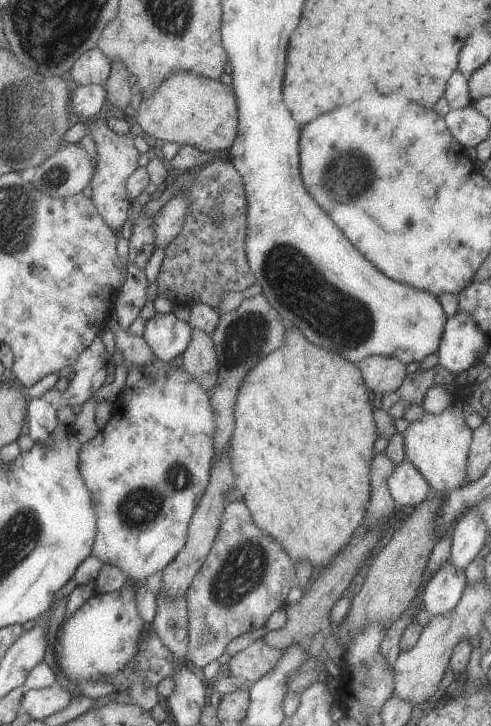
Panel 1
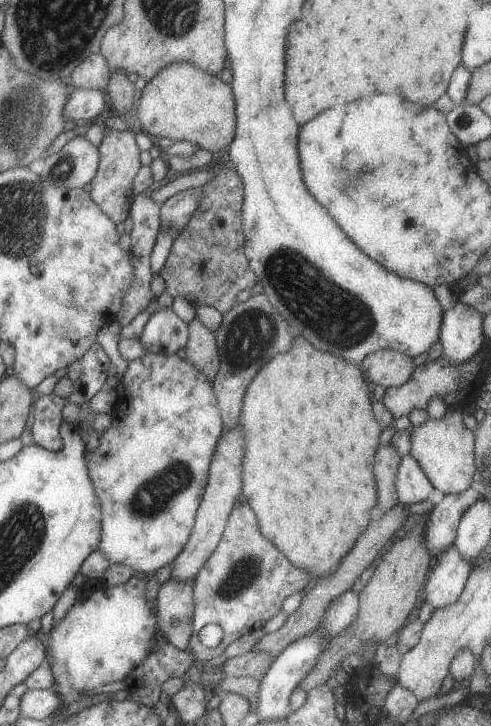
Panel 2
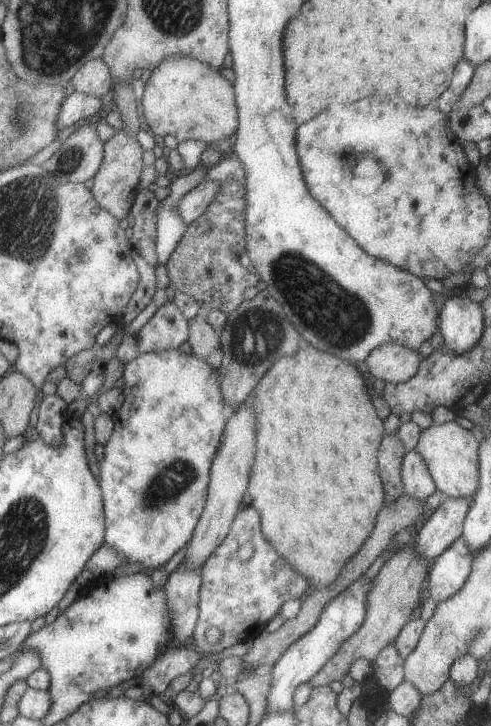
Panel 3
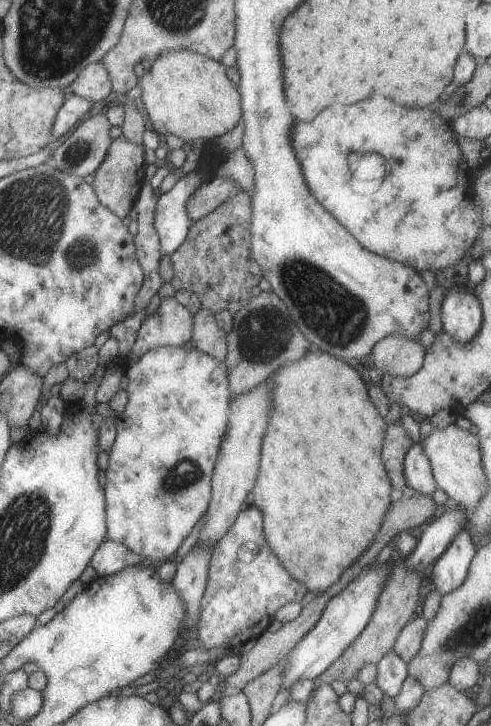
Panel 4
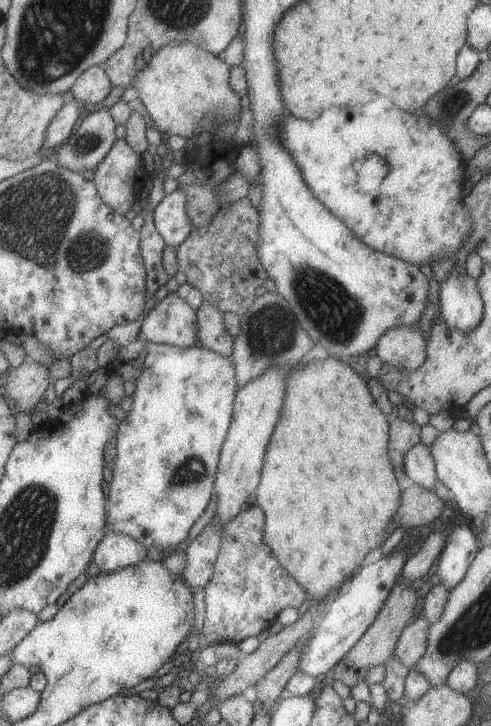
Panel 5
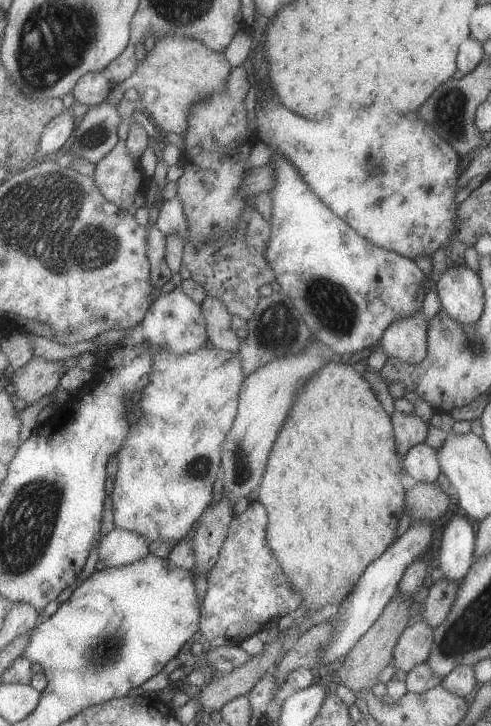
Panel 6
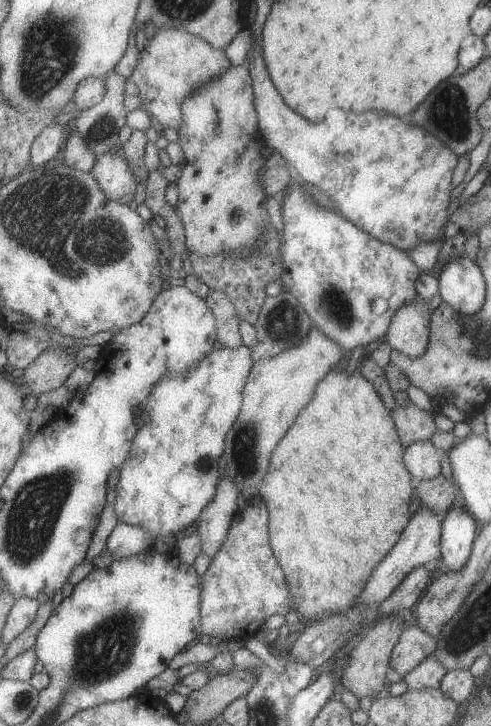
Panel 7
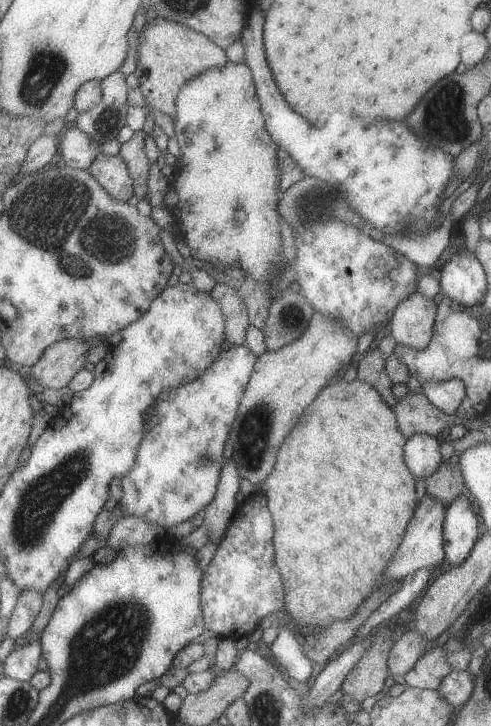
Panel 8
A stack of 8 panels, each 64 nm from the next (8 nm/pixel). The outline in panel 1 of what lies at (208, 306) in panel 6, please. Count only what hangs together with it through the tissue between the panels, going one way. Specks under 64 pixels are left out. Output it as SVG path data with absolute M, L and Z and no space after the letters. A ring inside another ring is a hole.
M194 328L190 344L183 352L182 367L204 390L211 392L219 376L219 360L216 346L210 334Z

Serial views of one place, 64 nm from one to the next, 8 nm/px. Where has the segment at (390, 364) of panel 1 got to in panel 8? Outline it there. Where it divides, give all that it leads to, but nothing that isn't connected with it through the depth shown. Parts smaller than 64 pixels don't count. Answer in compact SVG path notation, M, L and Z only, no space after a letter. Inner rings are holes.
M414 292L394 310L389 321L390 336L402 347L423 350L433 338L436 314L433 298Z

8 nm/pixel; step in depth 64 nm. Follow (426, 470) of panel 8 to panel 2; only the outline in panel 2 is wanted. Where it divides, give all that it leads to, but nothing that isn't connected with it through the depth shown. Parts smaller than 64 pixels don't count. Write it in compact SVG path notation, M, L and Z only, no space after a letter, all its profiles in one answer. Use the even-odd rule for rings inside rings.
M410 453L401 458L394 486L396 486L399 502L406 506L426 500L434 490L426 472Z

